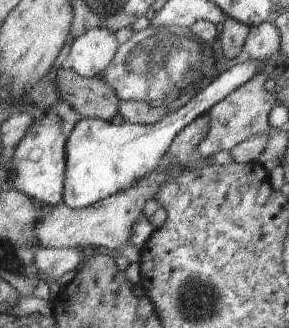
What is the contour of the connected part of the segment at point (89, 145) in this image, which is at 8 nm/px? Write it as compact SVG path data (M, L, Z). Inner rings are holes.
M269 58L263 61L247 59L237 63L215 76L205 89L196 93L185 105L169 112L151 124L130 124L123 121L119 125L97 118L78 118L66 132L67 137L67 191L63 191L62 202L76 209L90 207L101 199L129 189L135 181L145 179L165 155L173 137L182 127L203 115L227 97L234 89L247 83L263 67L268 70Z

